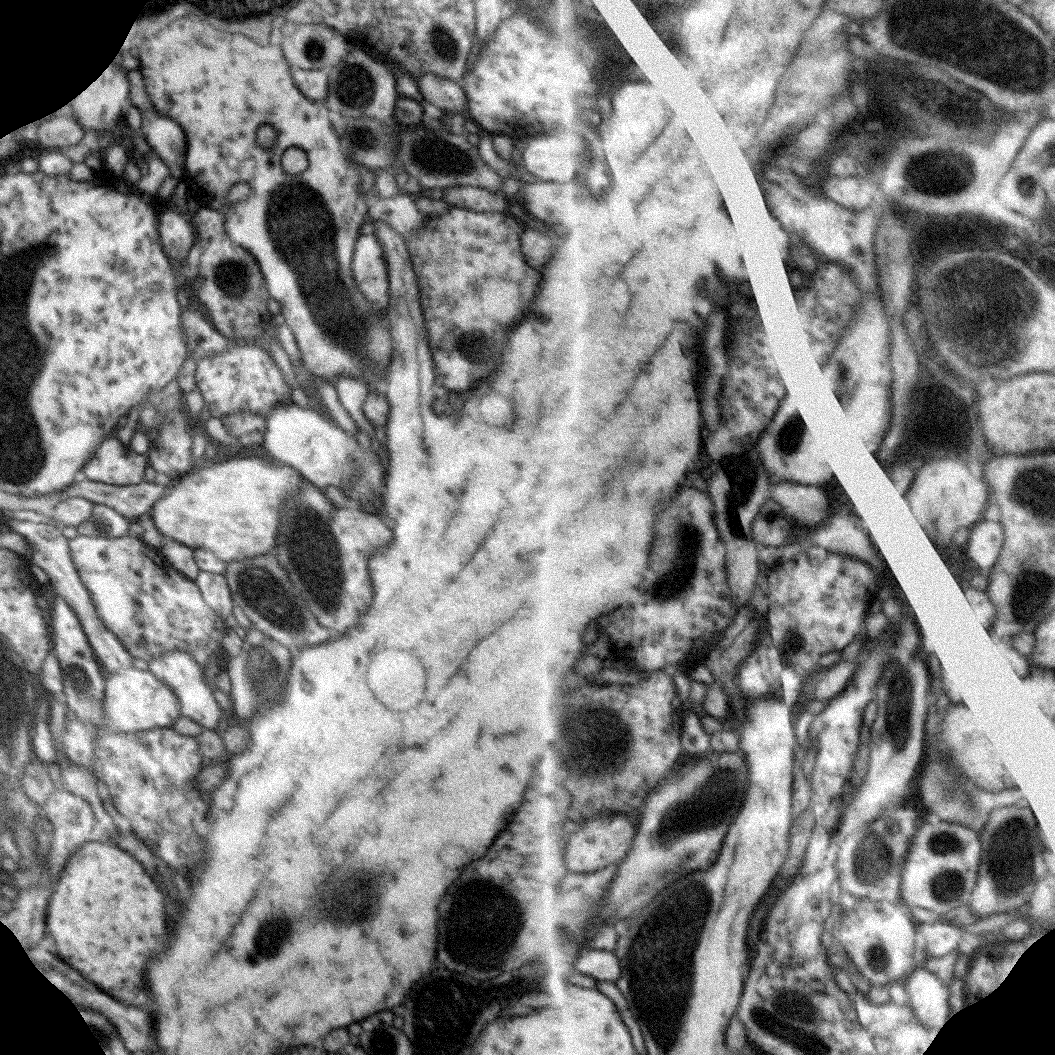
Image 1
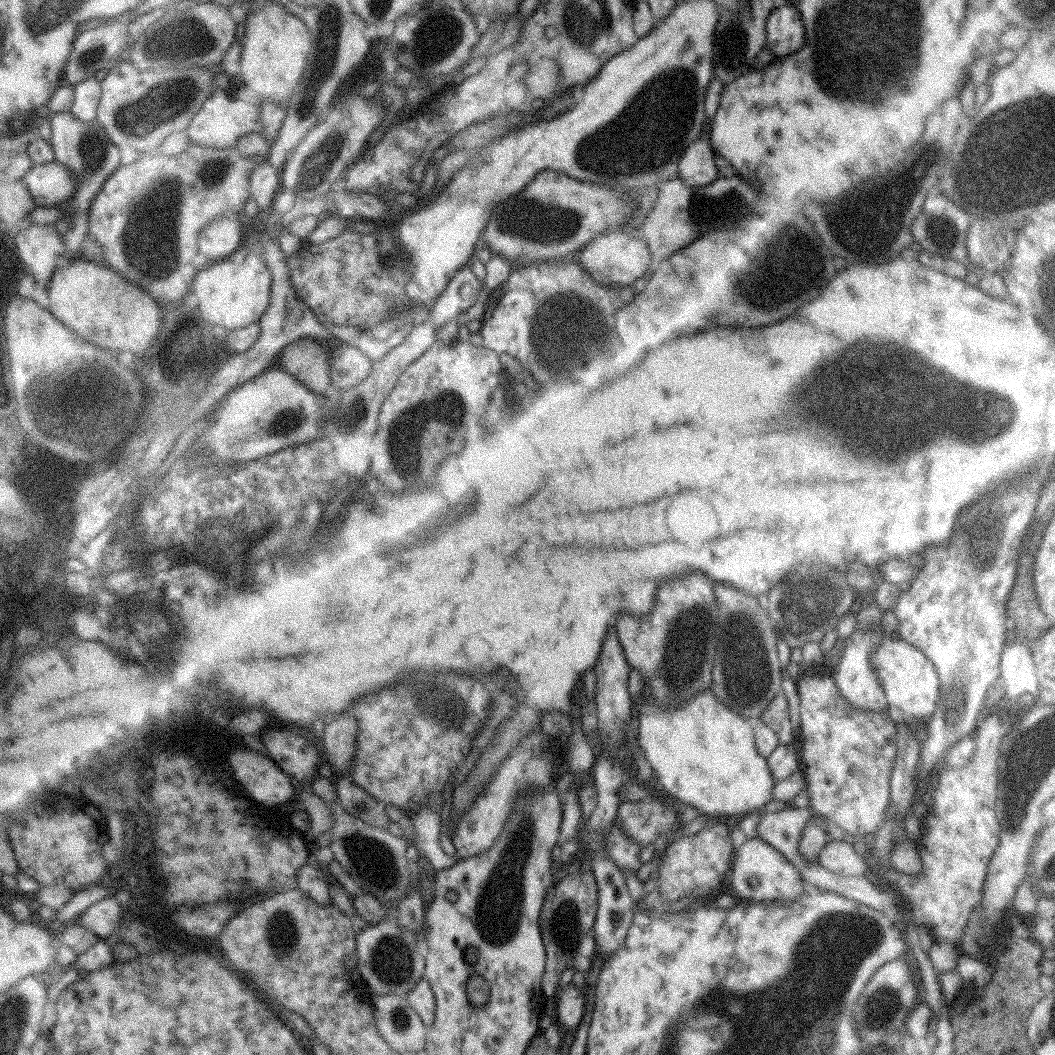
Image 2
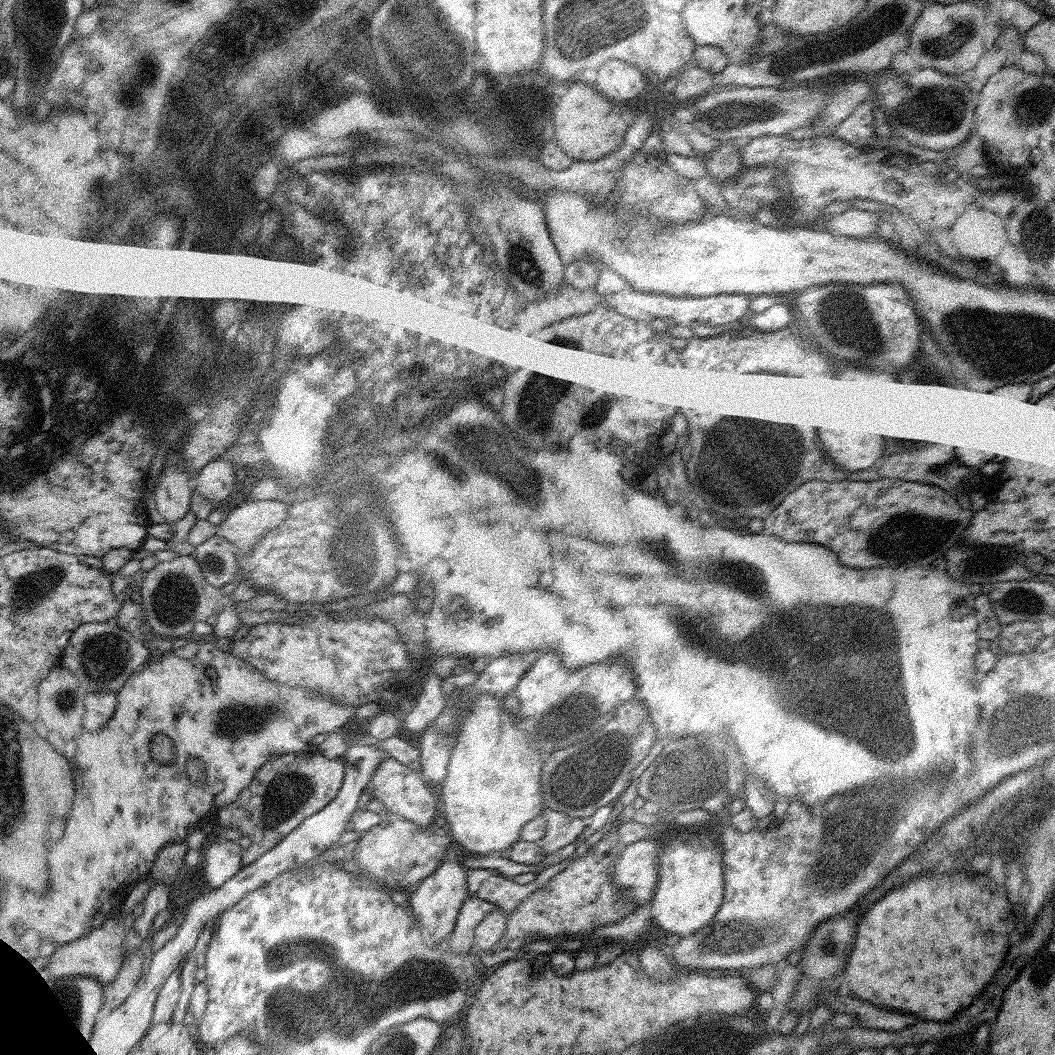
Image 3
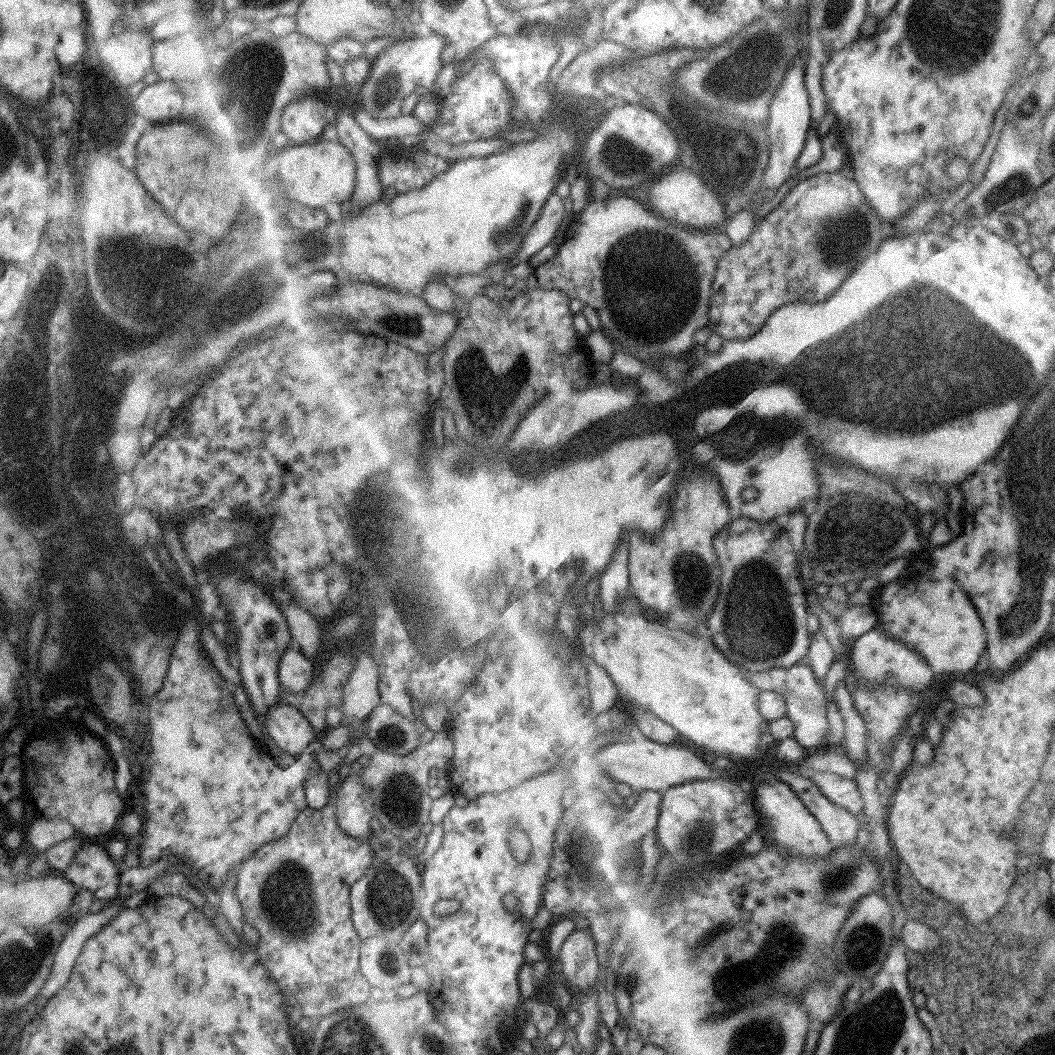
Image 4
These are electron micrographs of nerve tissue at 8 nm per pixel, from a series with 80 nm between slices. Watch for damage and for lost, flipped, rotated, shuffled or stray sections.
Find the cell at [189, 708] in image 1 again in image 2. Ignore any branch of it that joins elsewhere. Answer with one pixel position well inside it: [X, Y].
[859, 685]

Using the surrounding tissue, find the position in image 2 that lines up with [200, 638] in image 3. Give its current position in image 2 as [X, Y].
[427, 878]

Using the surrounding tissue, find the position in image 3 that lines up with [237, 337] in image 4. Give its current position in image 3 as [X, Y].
[438, 151]

